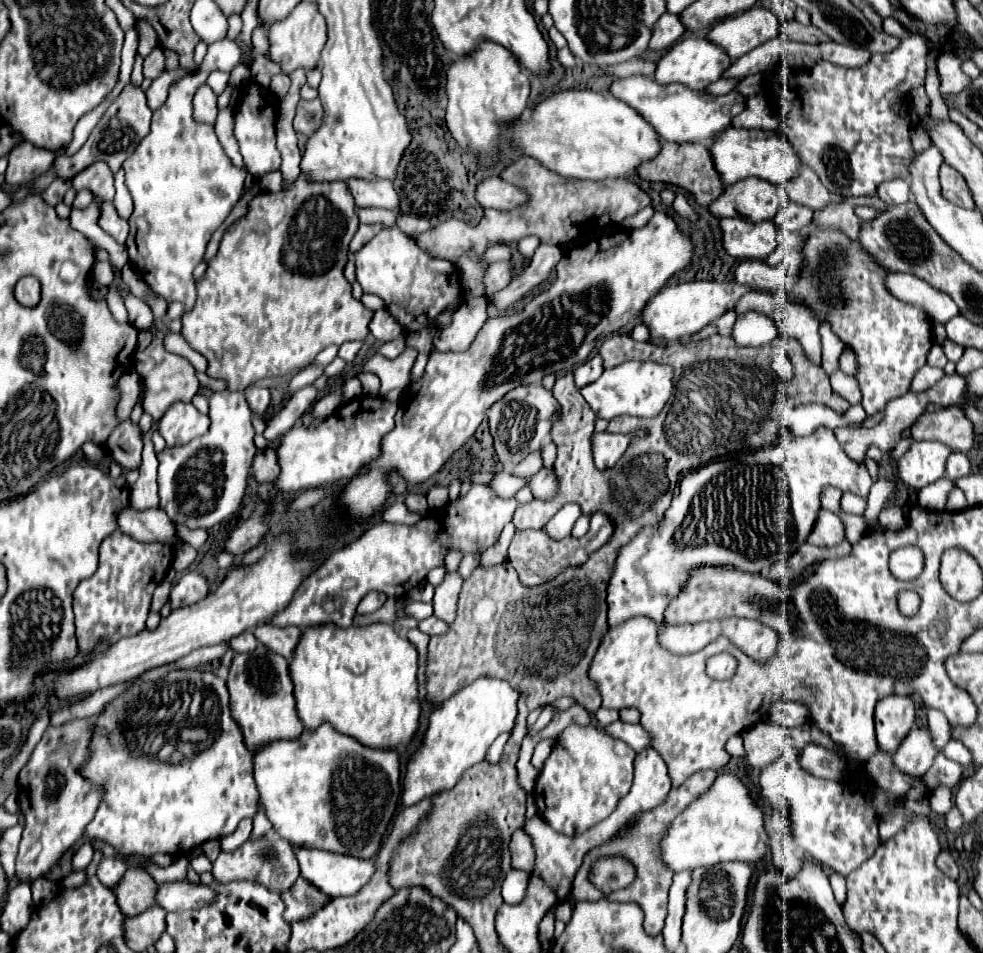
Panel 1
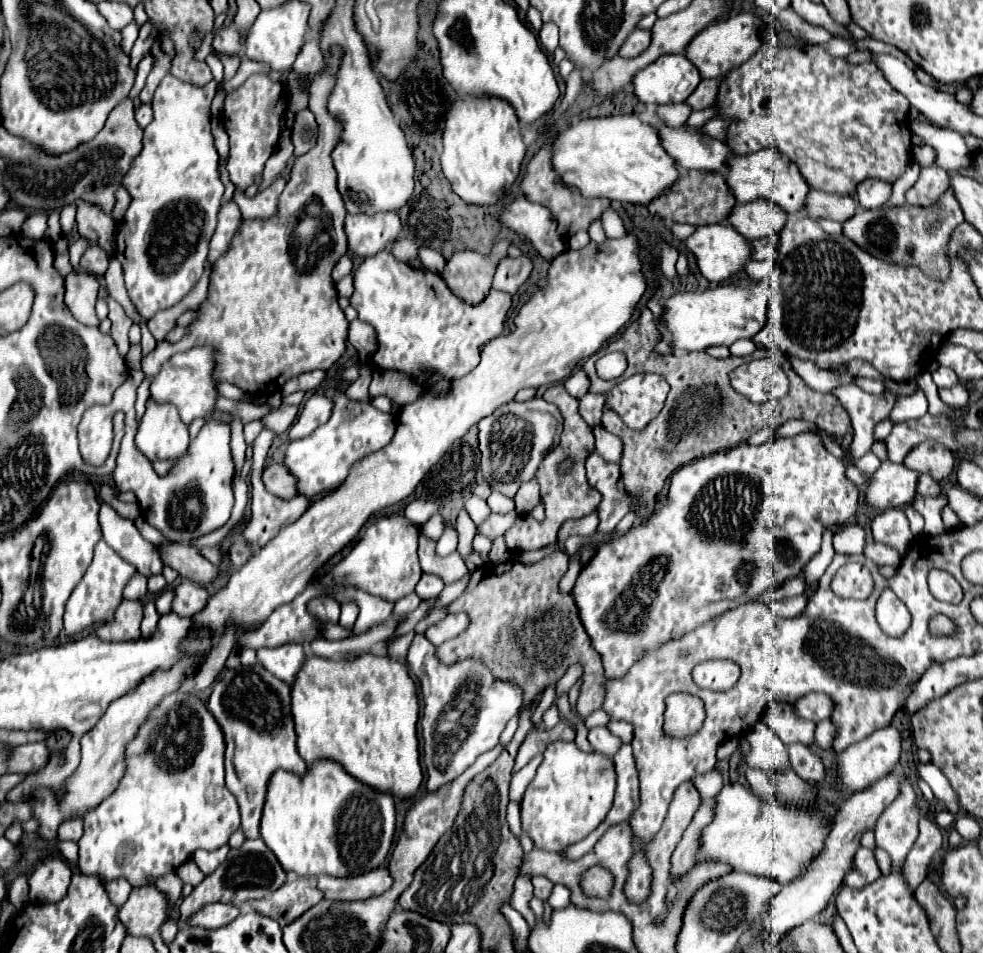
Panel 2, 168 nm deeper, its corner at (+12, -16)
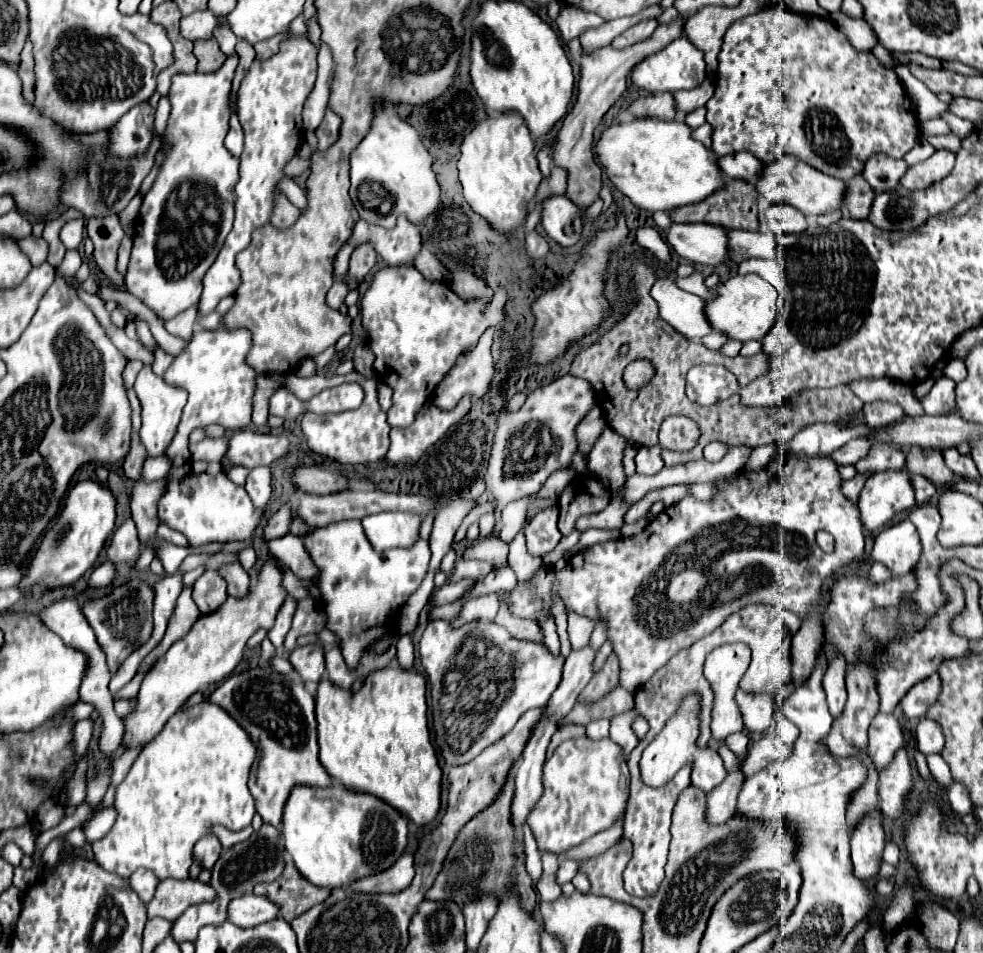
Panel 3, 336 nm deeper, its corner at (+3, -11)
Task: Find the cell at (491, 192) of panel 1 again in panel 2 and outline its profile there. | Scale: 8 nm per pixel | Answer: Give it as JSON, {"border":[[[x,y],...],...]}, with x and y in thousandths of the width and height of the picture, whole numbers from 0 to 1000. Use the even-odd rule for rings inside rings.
{"border":[[[536,208],[522,210],[522,214],[512,222],[510,233],[538,250],[548,269],[556,273],[563,273],[577,262],[577,252],[569,246],[563,225],[554,216],[538,212]]]}

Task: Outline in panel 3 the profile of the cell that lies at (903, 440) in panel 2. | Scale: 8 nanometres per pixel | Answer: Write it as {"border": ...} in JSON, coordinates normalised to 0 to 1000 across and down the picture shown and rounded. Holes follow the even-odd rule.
{"border":[[[895,465],[895,469],[889,469],[885,473],[885,477],[875,482],[869,490],[873,496],[879,496],[879,494],[893,496],[893,494],[901,494],[901,492],[918,492],[920,482],[922,482],[920,469],[916,469],[916,473],[911,473],[911,469],[899,469],[899,465]]]}

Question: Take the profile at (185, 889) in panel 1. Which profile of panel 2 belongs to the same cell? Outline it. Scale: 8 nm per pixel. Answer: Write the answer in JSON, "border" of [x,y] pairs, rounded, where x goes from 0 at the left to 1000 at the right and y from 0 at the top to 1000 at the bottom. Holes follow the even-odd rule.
{"border":[[[211,949],[211,953],[204,953],[198,961],[194,961],[194,972],[204,972],[204,974],[225,974],[231,972],[235,965],[243,961],[245,953],[237,949]]]}

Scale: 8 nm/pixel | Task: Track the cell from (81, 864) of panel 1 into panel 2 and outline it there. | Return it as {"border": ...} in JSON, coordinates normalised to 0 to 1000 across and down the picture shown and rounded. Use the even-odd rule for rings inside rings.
{"border":[[[60,881],[58,890],[62,892],[62,896],[64,896],[72,907],[78,905],[78,884],[74,884],[74,881]]]}

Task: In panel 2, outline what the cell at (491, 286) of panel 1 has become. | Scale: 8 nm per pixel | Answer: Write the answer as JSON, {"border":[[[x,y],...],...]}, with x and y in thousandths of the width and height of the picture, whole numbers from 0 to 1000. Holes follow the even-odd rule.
{"border":[[[528,269],[528,271],[510,271],[506,277],[506,285],[502,292],[502,302],[504,304],[512,304],[518,308],[524,308],[526,302],[538,292],[542,283],[542,273],[536,269]]]}

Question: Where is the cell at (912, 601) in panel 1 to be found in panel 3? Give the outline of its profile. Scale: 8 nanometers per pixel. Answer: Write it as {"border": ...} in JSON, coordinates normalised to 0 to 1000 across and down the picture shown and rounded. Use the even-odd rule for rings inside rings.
{"border":[[[887,591],[885,595],[885,608],[889,610],[905,610],[907,608],[907,599],[903,599],[903,595],[899,595],[899,591]]]}

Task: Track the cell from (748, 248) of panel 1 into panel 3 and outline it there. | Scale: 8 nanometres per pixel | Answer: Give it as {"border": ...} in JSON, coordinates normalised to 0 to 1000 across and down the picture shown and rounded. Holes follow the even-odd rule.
{"border":[[[684,234],[678,242],[680,257],[696,272],[730,280],[741,274],[741,240],[722,234]]]}

